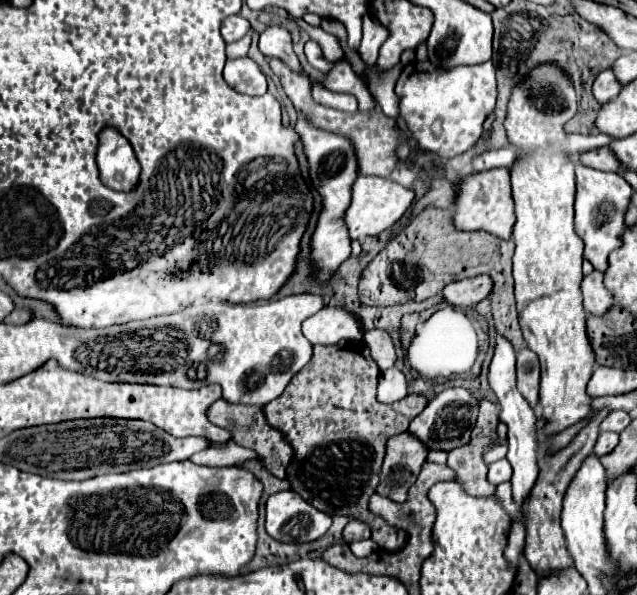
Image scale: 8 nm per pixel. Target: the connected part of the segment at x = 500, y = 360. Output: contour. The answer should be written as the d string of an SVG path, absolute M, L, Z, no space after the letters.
M497 334L497 344L495 344L495 354L493 354L493 360L489 364L489 388L493 390L493 394L497 396L497 404L499 404L499 420L505 422L509 426L509 452L507 452L507 460L511 462L513 466L513 478L511 478L511 484L513 484L513 498L515 502L519 504L519 508L523 508L523 502L525 498L529 496L529 490L533 488L533 482L539 474L539 468L537 468L537 438L533 434L533 426L535 426L535 412L533 408L525 402L525 398L517 392L515 388L515 348L513 344Z

